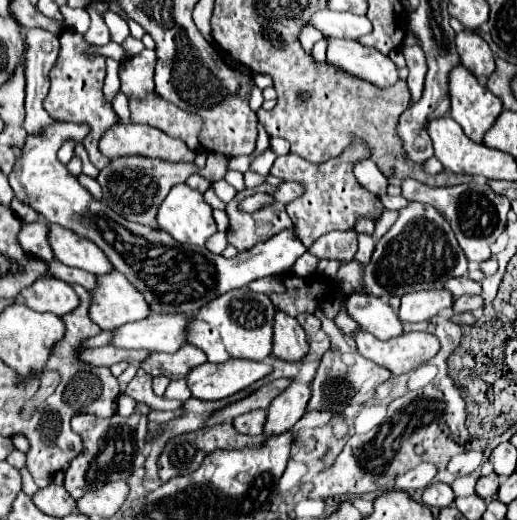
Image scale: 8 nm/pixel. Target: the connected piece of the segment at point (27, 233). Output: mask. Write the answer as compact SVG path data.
M43 219L35 223L25 223L17 233L17 241L25 253L31 253L33 257L39 257L43 261L53 259L51 247L47 243L47 225Z

